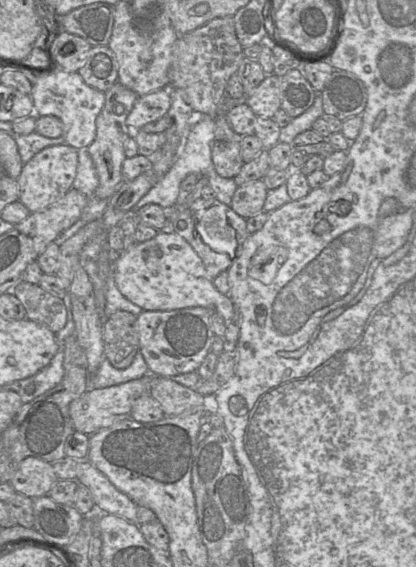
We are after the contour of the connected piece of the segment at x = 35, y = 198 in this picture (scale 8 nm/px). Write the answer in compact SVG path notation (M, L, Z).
M69 144L52 145L38 152L23 165L21 174L17 179L19 200L30 213L48 208L72 188L78 166L77 150Z

